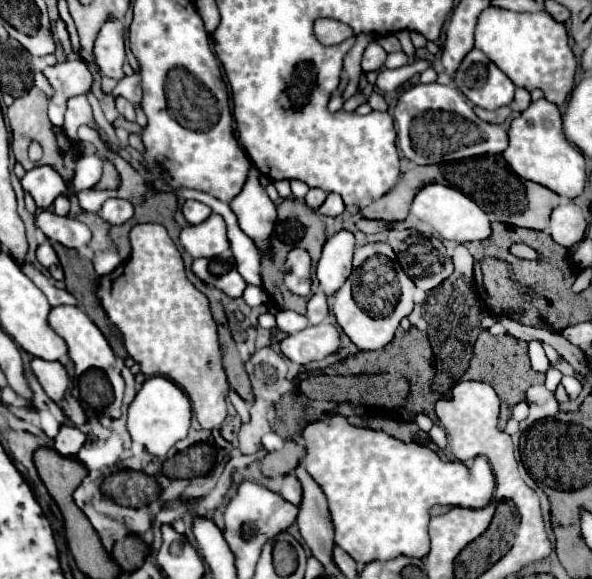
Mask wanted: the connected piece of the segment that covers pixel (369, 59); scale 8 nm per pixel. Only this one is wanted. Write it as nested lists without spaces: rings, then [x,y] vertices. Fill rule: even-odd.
[[[372,41],[366,51],[364,51],[364,59],[362,59],[362,69],[364,71],[378,71],[386,61],[386,51],[376,43]]]

